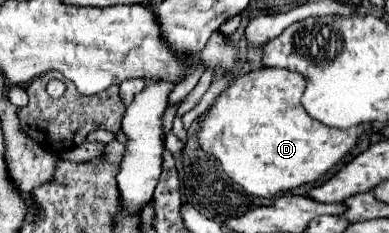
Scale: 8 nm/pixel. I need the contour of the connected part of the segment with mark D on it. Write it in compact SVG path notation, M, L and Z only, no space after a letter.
M261 68L255 72L247 72L227 90L223 90L223 94L209 110L207 118L201 122L201 148L213 154L221 162L225 174L249 194L253 194L253 190L257 194L257 188L297 188L309 182L317 182L345 158L345 154L361 140L365 132L371 132L369 124L365 124L363 130L361 126L339 130L321 124L315 118L309 118L309 114L305 114L305 108L301 106L301 94L305 92L305 86L307 82L303 74L285 68Z

